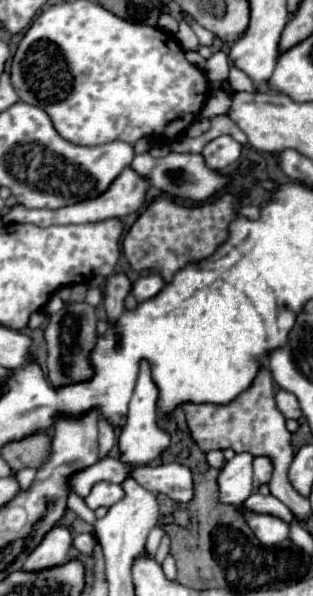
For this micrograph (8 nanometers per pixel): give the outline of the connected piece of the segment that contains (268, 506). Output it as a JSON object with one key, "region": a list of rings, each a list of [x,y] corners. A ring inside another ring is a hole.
{"region":[[[252,494],[246,502],[244,502],[244,508],[248,508],[248,510],[254,510],[254,512],[260,512],[260,514],[272,514],[272,516],[276,516],[276,518],[282,518],[284,522],[292,522],[294,518],[292,518],[292,514],[290,514],[290,510],[278,500],[278,498],[274,498],[272,494],[268,494],[268,496],[262,496],[262,494]]]}

